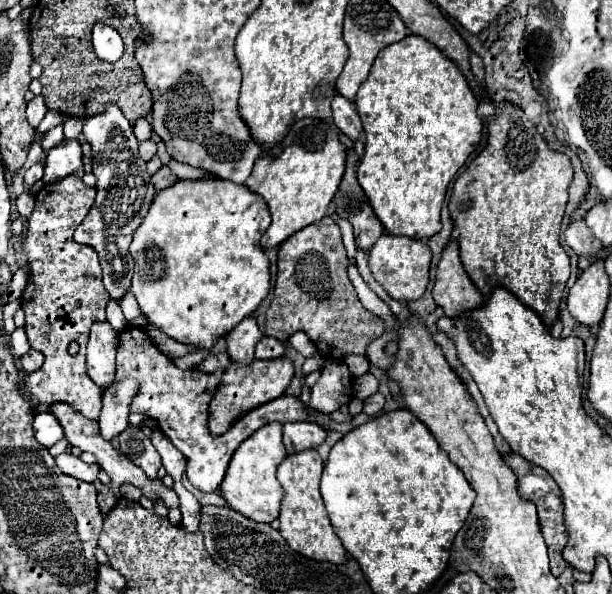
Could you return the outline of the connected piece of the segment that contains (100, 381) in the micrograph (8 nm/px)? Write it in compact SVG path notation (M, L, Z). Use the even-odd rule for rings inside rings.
M94 323L90 331L90 341L88 341L88 377L100 387L106 389L114 383L116 367L114 367L114 357L116 357L116 347L118 347L118 335L110 327L110 323Z

